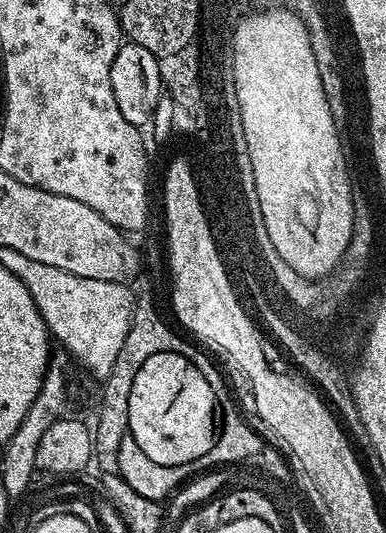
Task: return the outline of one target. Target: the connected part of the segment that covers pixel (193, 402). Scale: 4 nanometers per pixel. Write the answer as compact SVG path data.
M157 353L140 365L131 386L128 434L152 461L167 466L184 465L201 456L209 446L210 414L214 406L207 378L192 361L179 353Z

